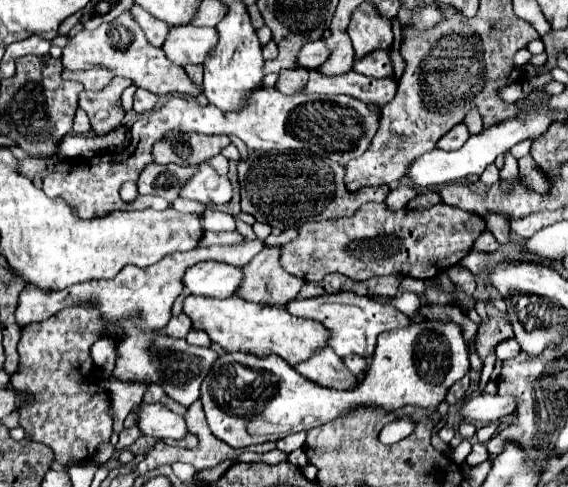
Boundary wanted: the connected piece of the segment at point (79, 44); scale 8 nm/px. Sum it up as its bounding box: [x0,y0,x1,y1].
[62,18,200,96]

